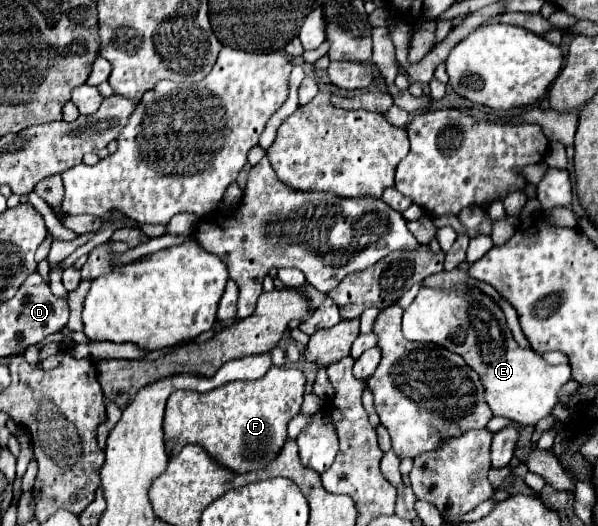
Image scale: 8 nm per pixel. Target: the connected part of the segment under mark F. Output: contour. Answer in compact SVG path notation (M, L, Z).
M272 365L264 377L254 381L232 381L224 387L212 389L208 393L196 393L196 391L174 391L166 405L164 415L164 441L166 441L166 453L170 457L178 455L180 449L188 443L200 443L206 447L206 451L222 461L224 467L246 473L260 469L260 465L270 463L278 451L282 449L286 441L286 425L288 421L300 413L302 395L304 395L304 383L306 377L300 369L288 369L288 367L276 367Z

